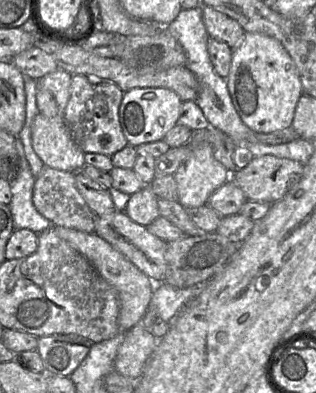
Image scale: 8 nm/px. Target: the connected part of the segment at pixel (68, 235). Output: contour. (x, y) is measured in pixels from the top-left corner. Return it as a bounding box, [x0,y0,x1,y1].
[52,226,156,331]

